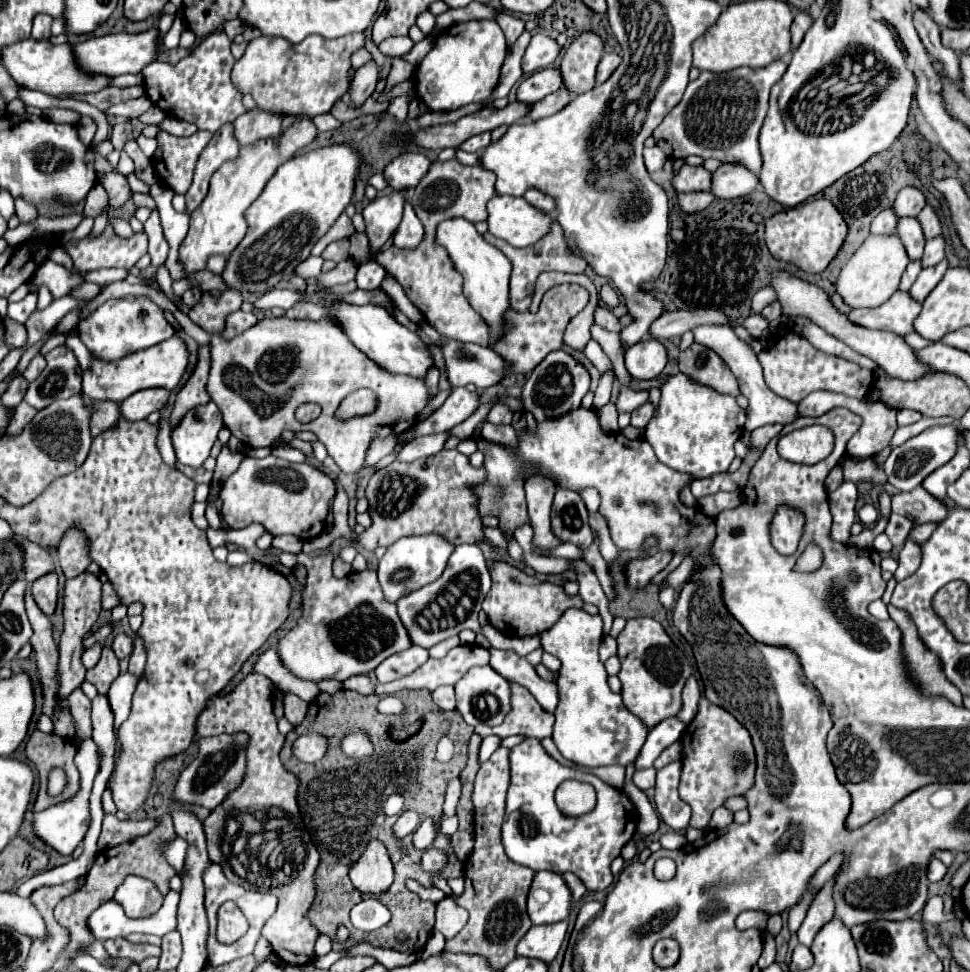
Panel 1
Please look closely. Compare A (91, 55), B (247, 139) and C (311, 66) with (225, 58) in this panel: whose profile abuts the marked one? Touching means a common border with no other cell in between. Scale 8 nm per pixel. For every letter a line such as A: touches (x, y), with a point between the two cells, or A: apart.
A: touches (148, 65)
B: touches (240, 115)
C: touches (231, 80)

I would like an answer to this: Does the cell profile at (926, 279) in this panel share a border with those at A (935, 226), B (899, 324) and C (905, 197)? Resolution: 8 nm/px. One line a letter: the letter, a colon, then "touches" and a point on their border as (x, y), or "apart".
A: apart
B: touches (913, 297)
C: apart

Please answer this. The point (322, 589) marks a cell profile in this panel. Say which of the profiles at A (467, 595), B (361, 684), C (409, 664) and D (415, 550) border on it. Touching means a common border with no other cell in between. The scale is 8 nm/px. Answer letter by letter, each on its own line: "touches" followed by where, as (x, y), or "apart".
A: touches (403, 624)
B: touches (354, 675)
C: touches (391, 655)
D: touches (381, 589)

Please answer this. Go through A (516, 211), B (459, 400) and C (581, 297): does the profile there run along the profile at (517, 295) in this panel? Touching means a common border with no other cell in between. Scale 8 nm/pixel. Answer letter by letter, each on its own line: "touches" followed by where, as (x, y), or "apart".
A: touches (518, 247)
B: apart
C: touches (518, 311)

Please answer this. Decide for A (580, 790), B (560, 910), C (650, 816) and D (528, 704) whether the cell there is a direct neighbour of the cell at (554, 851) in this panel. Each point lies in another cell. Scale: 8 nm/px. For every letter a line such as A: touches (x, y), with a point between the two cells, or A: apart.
A: touches (582, 813)
B: touches (549, 871)
C: touches (634, 806)
D: touches (534, 737)

